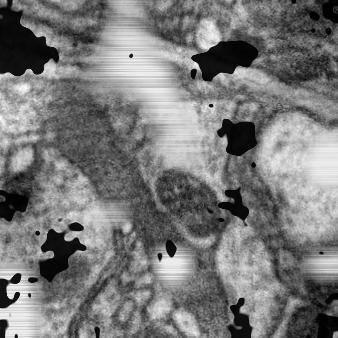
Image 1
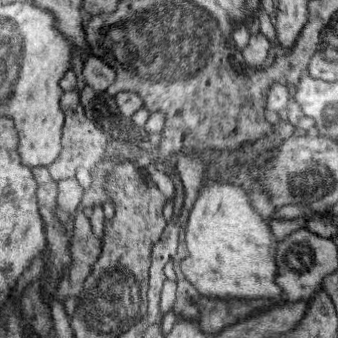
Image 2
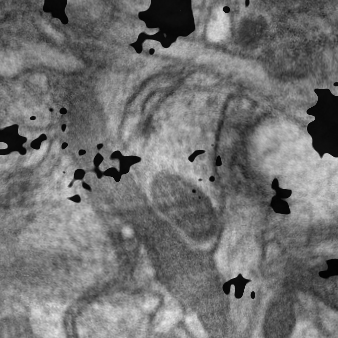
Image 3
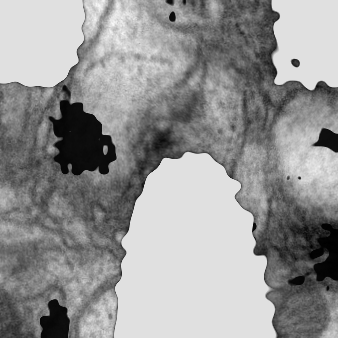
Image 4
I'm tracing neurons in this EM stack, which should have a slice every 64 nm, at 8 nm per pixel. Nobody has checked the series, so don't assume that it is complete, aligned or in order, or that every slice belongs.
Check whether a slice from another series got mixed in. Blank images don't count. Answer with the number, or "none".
2

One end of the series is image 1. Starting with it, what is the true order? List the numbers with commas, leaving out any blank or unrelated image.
1, 3, 4

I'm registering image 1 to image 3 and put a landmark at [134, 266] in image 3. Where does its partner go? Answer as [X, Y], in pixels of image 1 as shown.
[131, 259]

